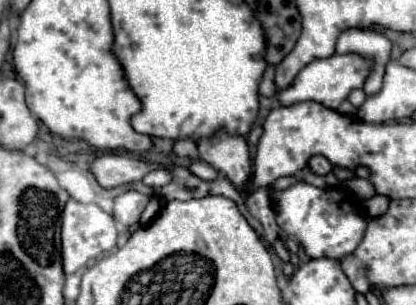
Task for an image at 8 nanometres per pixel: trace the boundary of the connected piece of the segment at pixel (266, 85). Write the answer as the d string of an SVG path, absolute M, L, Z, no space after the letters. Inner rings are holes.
M272 65L266 67L258 91L260 91L260 95L264 95L264 97L270 97L270 95L274 93L274 67L272 67Z

